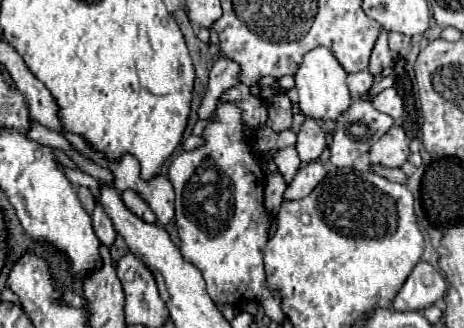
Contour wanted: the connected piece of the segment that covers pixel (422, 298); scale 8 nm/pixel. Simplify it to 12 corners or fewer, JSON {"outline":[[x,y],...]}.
{"outline":[[418,263],[394,297],[396,311],[422,311],[446,293],[438,269]]}

